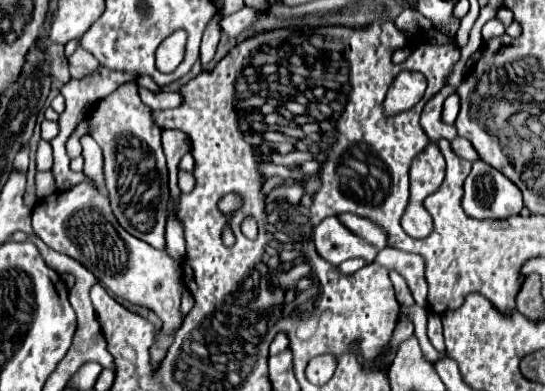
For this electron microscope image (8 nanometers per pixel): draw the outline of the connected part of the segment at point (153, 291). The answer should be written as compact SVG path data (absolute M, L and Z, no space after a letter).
M78 185L70 191L44 197L32 211L32 229L50 249L80 261L114 295L144 305L162 319L162 331L158 331L150 349L150 363L152 367L158 367L176 335L176 329L180 329L184 321L180 311L180 295L184 291L182 271L168 251L154 249L130 235L116 221L108 197L88 185Z

